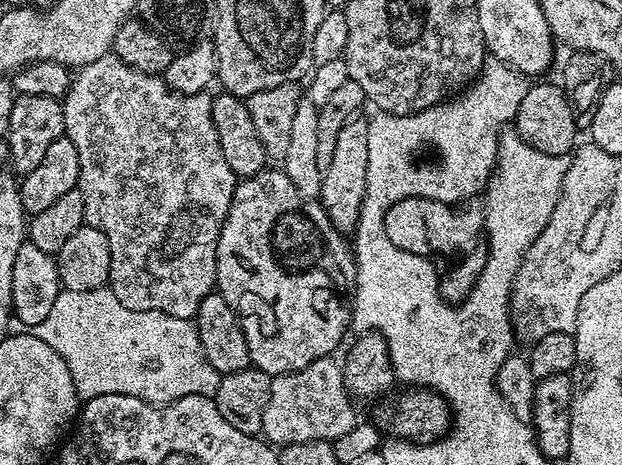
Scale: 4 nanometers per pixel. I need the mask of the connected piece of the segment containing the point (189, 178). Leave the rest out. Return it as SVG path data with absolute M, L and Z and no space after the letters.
M114 53L101 56L101 60L93 60L93 64L78 67L71 79L71 87L63 95L63 115L65 116L64 135L73 140L73 148L77 148L77 160L81 160L78 190L85 200L86 225L105 232L105 240L109 240L109 289L125 304L125 308L137 312L156 310L169 316L194 319L197 308L201 308L201 300L216 289L217 276L217 244L221 236L221 228L225 224L225 216L229 212L229 204L233 200L233 192L237 185L235 173L229 168L225 156L221 153L221 142L217 140L217 128L213 128L213 112L211 111L210 93L178 94L170 90L166 82L158 74L146 74L135 67L122 62Z

